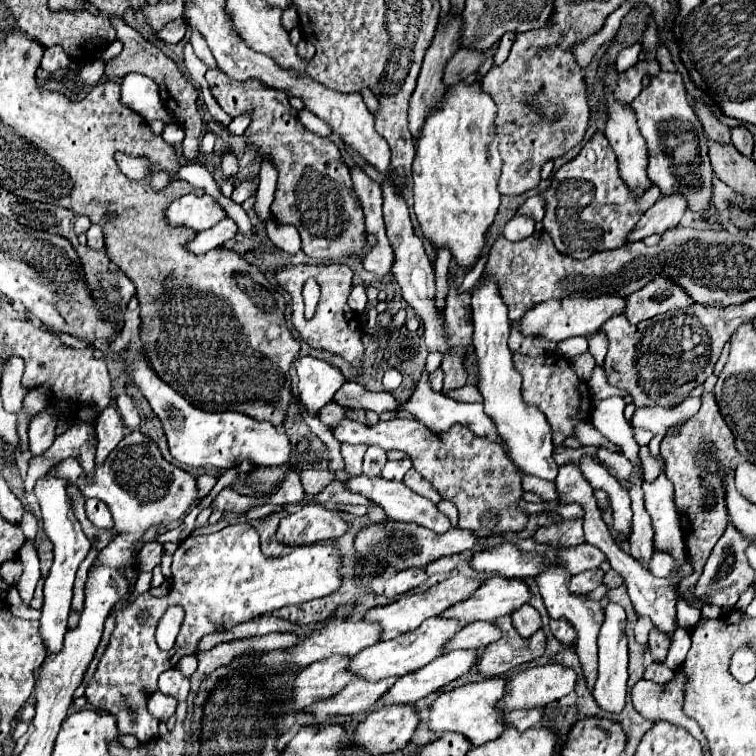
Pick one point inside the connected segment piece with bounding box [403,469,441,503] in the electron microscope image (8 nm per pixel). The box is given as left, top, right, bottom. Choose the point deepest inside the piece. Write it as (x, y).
(413, 480)

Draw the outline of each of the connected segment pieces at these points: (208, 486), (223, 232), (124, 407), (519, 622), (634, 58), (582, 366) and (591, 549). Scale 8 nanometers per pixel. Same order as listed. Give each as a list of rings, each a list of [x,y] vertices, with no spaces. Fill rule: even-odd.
[[[205,473],[205,475],[201,475],[199,479],[197,479],[197,483],[199,483],[199,491],[201,491],[201,499],[213,489],[213,485],[217,483],[217,475],[209,475],[209,473]]]
[[[223,219],[219,225],[205,229],[201,233],[197,233],[197,237],[187,245],[193,253],[207,253],[215,247],[221,247],[225,241],[233,239],[237,235],[239,227],[233,219]]]
[[[121,395],[117,397],[117,407],[119,407],[119,413],[121,413],[121,421],[123,421],[123,427],[127,431],[135,431],[139,427],[139,413],[131,401],[129,395]]]
[[[523,605],[521,609],[517,609],[513,615],[513,625],[519,631],[519,635],[523,639],[531,637],[539,627],[541,627],[541,617],[537,613],[537,609],[533,609],[531,605]]]
[[[635,41],[633,45],[625,47],[625,49],[619,53],[615,65],[619,65],[619,69],[623,69],[623,67],[633,67],[633,65],[639,61],[641,49],[643,49],[643,47],[641,47],[641,41]]]
[[[583,353],[583,355],[577,355],[571,359],[571,365],[575,369],[575,373],[583,379],[583,381],[589,381],[591,377],[591,371],[595,367],[595,359],[591,353]]]
[[[583,543],[583,545],[569,547],[567,551],[563,551],[561,561],[567,565],[567,569],[573,575],[577,575],[577,573],[583,573],[587,569],[599,569],[607,561],[607,557],[595,545]]]

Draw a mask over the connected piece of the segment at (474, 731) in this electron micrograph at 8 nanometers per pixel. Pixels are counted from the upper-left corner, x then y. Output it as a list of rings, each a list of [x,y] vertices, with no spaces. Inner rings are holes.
[[[493,677],[493,679],[483,679],[477,683],[467,683],[463,687],[445,691],[431,705],[429,729],[435,733],[439,733],[439,731],[461,733],[473,745],[483,745],[491,739],[497,739],[507,727],[507,725],[503,725],[503,711],[499,709],[499,701],[503,699],[505,687],[507,687],[507,679]]]

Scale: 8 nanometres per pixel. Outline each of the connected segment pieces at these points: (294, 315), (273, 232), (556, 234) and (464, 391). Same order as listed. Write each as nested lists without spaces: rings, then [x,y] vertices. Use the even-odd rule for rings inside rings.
[[[339,263],[301,265],[301,267],[287,265],[287,267],[277,269],[277,283],[291,293],[291,322],[293,327],[299,331],[301,339],[317,349],[327,349],[331,353],[343,355],[357,371],[361,371],[363,369],[363,365],[361,365],[361,357],[363,357],[361,321],[347,305],[347,295],[351,291],[351,275],[353,273],[351,273],[349,265],[339,265]],[[307,277],[315,277],[321,287],[321,299],[319,299],[315,317],[311,321],[307,321],[304,316],[304,302],[302,300],[303,283]]]
[[[275,215],[267,219],[267,235],[279,249],[287,253],[297,253],[301,249],[301,239],[297,229],[293,225],[279,225],[279,221],[275,221]]]
[[[597,131],[573,161],[565,163],[553,173],[549,187],[541,191],[545,199],[543,229],[551,235],[555,247],[561,253],[573,259],[587,259],[597,251],[623,247],[627,243],[627,235],[637,225],[641,215],[661,197],[659,189],[655,189],[653,183],[651,189],[647,189],[645,193],[633,195],[633,191],[627,189],[627,183],[619,177],[617,165],[617,157],[607,137]],[[603,205],[605,215],[601,213]],[[583,209],[585,215],[581,215]]]
[[[465,385],[457,391],[451,391],[447,393],[451,399],[455,401],[483,401],[483,395],[479,395],[479,389],[477,387],[471,387],[471,385]]]

